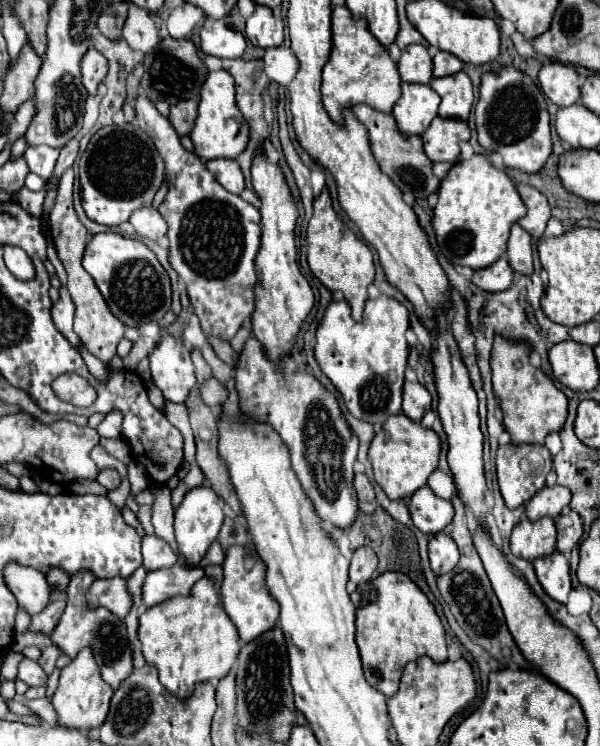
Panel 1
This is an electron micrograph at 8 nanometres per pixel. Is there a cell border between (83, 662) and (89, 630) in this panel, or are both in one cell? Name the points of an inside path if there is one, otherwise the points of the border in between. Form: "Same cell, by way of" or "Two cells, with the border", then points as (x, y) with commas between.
Two cells, with the border (72, 659), (83, 648), (93, 648), (98, 671), (101, 671), (102, 679), (107, 684), (110, 684), (114, 691)

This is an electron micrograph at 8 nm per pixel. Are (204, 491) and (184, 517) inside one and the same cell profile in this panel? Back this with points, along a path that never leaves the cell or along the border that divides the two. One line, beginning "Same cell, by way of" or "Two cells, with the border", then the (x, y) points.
Same cell, by way of (196, 504)

